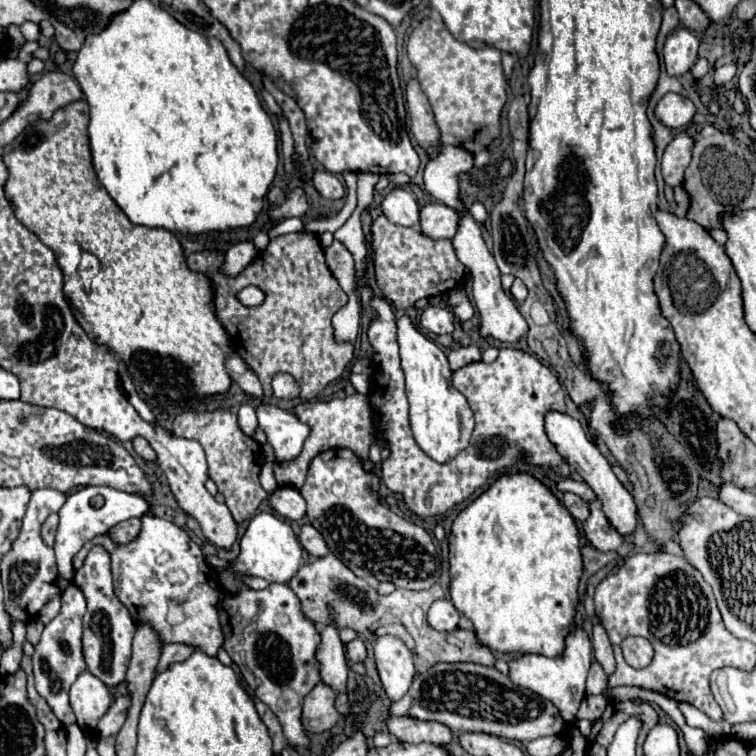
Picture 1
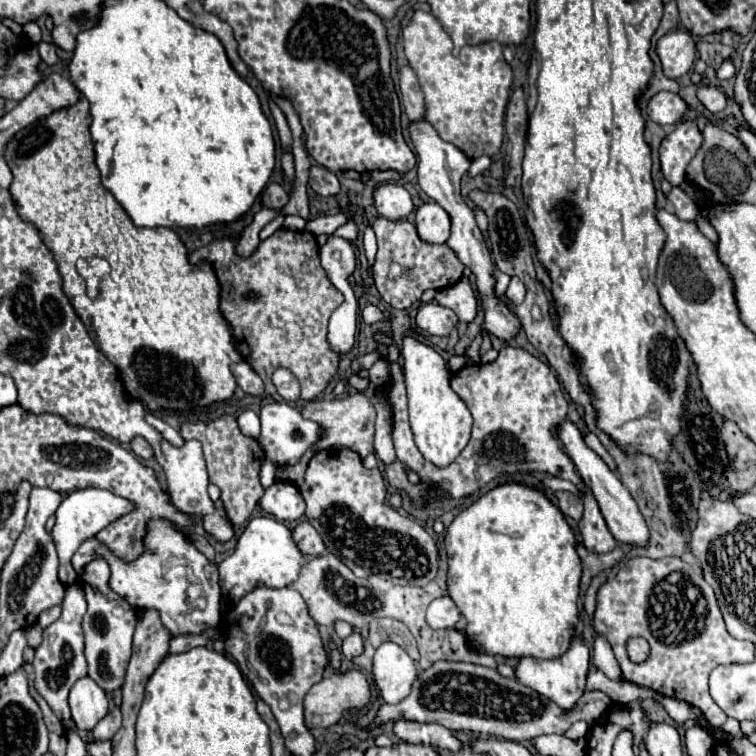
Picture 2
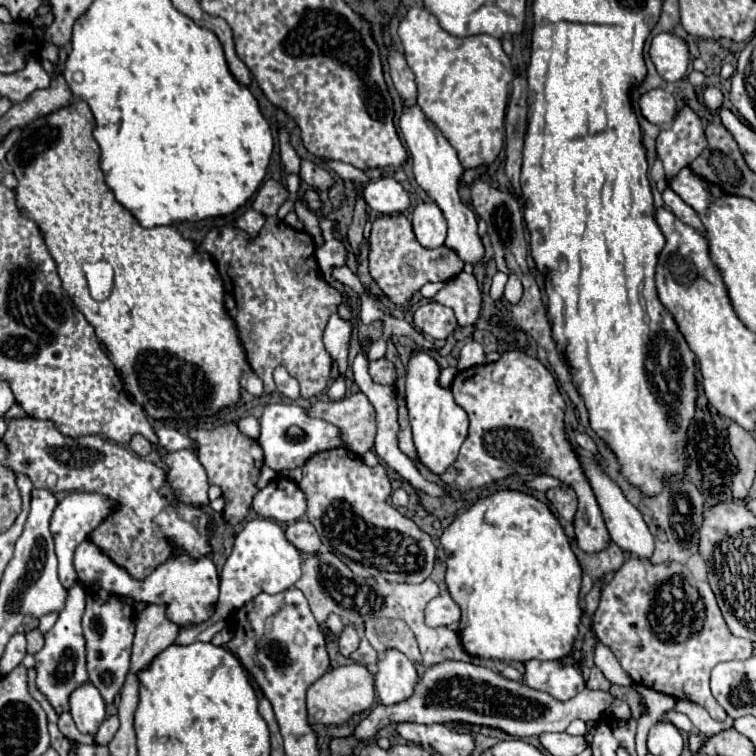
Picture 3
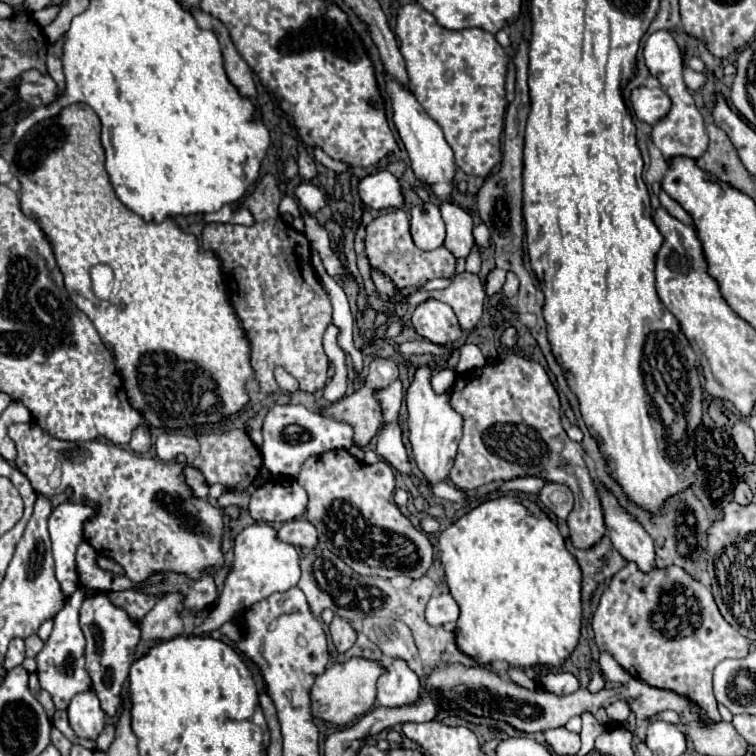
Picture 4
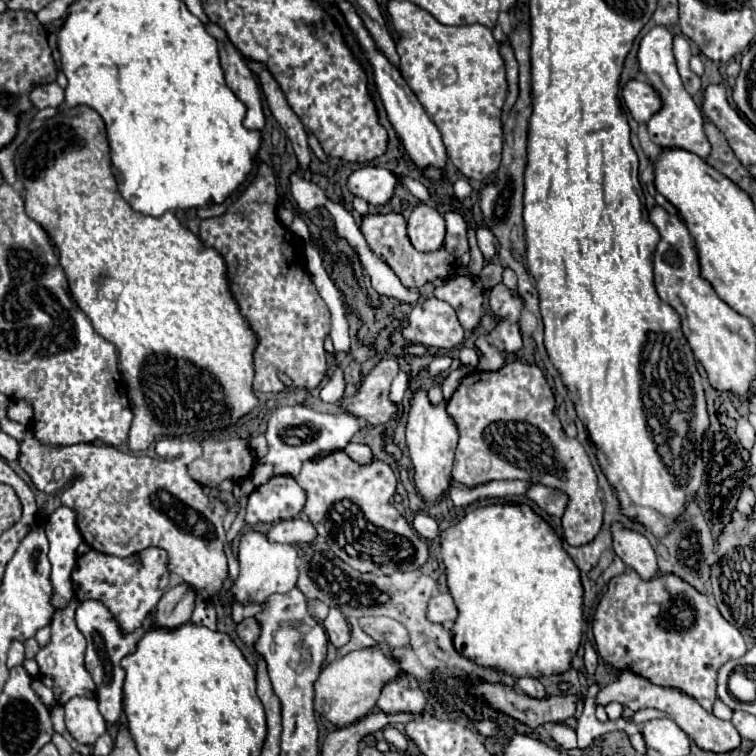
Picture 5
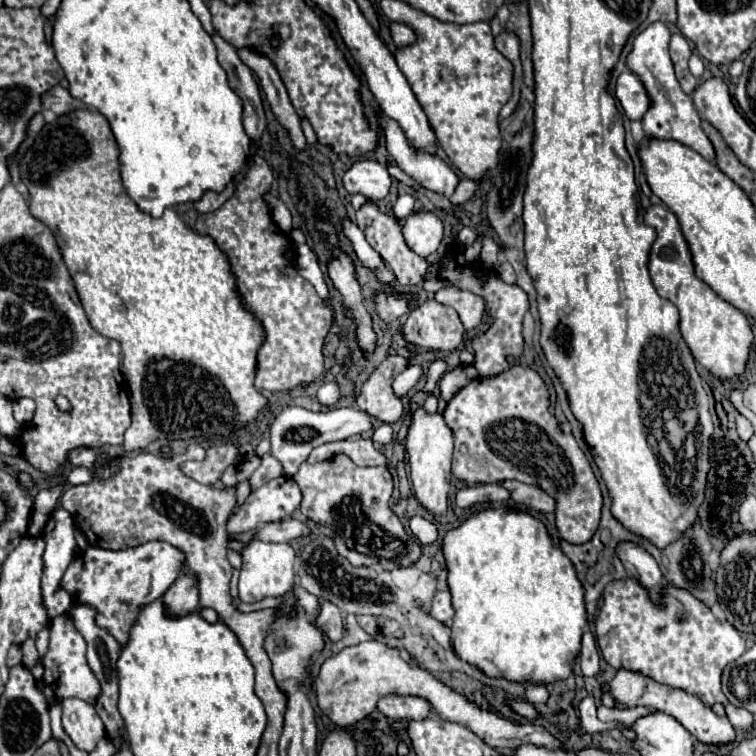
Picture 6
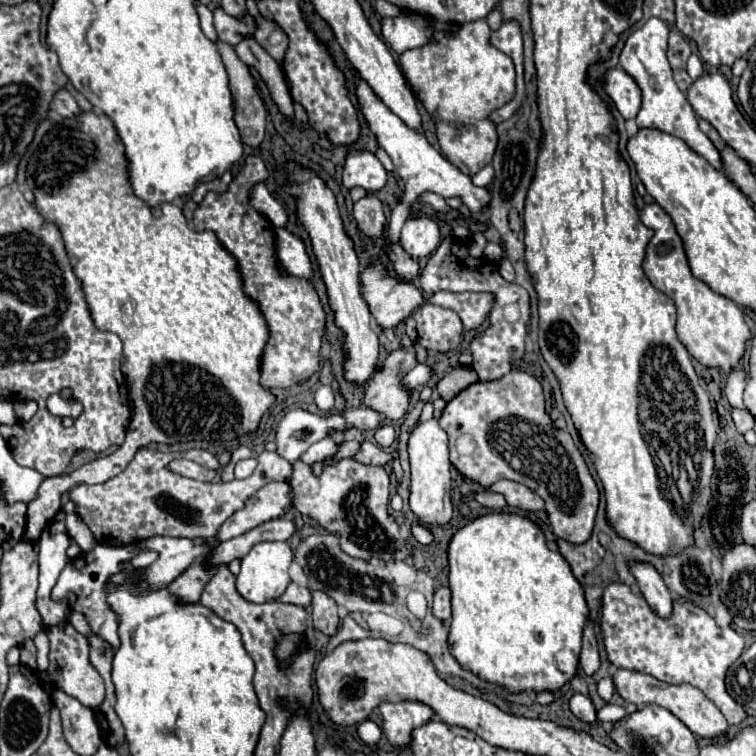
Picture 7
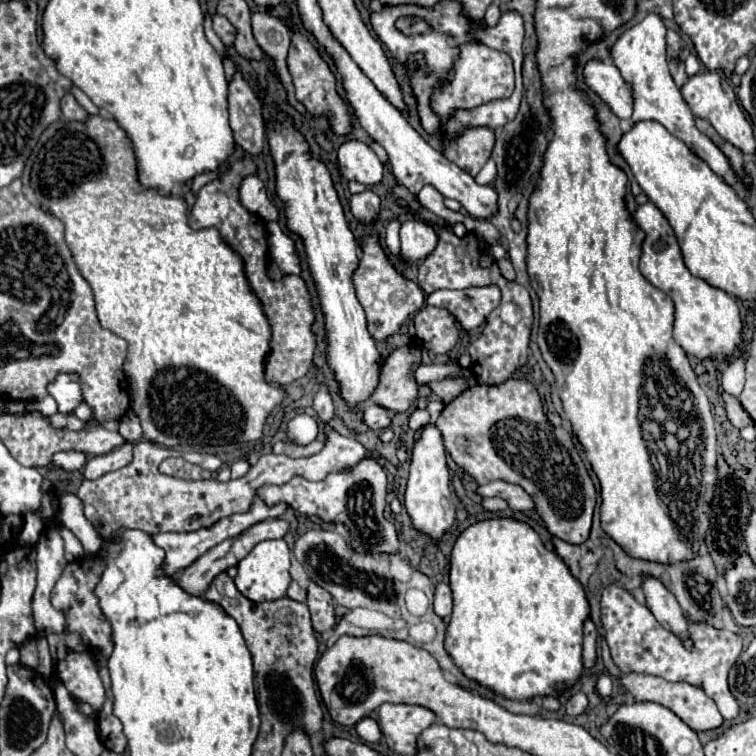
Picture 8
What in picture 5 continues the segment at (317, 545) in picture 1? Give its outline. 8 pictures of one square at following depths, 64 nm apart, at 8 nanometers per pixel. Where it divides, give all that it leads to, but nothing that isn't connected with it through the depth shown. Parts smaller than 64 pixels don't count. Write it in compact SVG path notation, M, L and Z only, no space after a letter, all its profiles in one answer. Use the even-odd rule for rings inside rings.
M292 518L292 520L282 520L272 524L266 532L266 538L270 542L284 542L284 544L312 542L316 538L316 530L308 520Z

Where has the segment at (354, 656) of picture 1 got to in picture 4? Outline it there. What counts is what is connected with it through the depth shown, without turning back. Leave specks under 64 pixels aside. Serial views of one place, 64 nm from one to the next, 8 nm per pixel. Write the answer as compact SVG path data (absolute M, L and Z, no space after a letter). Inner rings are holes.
M334 614L334 620L330 622L330 636L340 654L344 654L356 642L356 630L348 624L348 620L336 614Z

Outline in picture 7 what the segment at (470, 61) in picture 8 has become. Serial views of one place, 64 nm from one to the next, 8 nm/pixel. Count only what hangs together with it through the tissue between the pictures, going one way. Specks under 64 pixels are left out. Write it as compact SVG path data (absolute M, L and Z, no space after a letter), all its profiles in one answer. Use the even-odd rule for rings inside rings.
M486 20L462 24L454 34L446 30L444 22L432 22L436 24L434 42L400 54L400 64L436 124L442 154L462 172L474 176L492 162L498 136L488 114L512 100L514 64L510 56L488 44L490 28Z

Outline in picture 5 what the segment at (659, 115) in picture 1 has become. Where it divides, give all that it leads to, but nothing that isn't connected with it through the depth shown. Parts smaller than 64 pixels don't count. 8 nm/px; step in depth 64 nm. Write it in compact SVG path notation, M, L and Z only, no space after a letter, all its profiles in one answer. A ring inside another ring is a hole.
M636 78L628 80L622 86L620 94L628 112L636 122L648 122L648 116L660 110L660 96L656 96L656 90L642 80Z

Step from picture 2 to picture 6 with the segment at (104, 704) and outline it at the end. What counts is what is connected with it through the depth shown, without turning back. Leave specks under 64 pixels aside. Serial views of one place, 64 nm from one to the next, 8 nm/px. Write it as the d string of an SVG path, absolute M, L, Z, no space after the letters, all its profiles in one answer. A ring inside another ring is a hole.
M64 698L62 702L62 726L72 738L78 750L92 752L100 738L104 738L104 724L92 704L80 698Z

